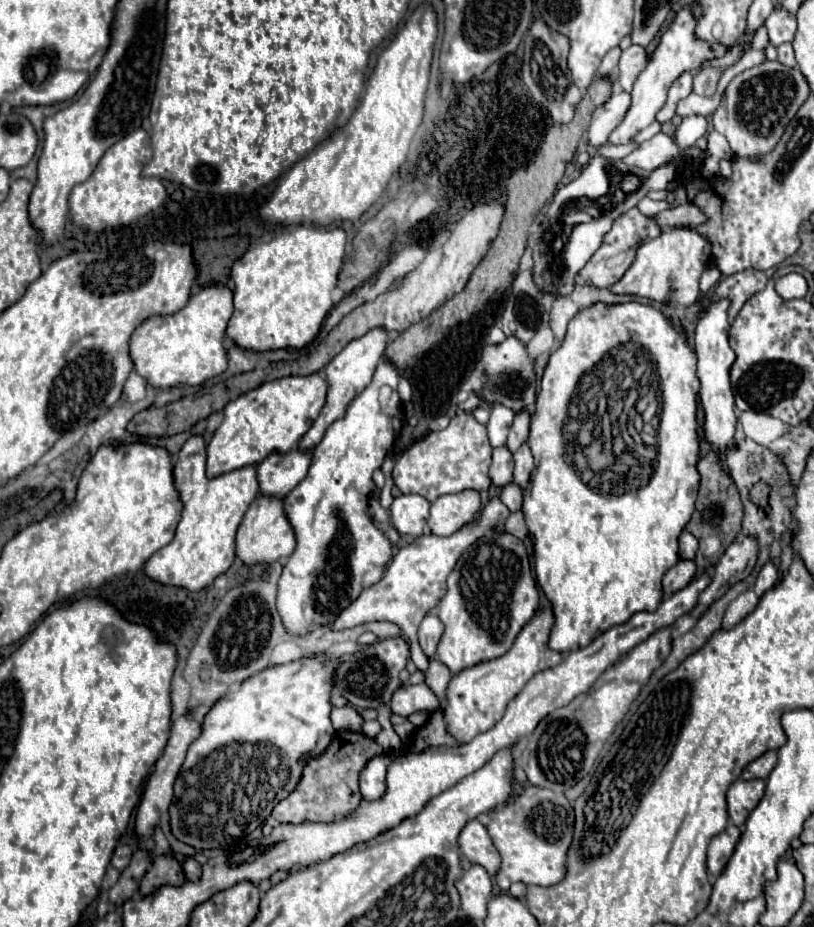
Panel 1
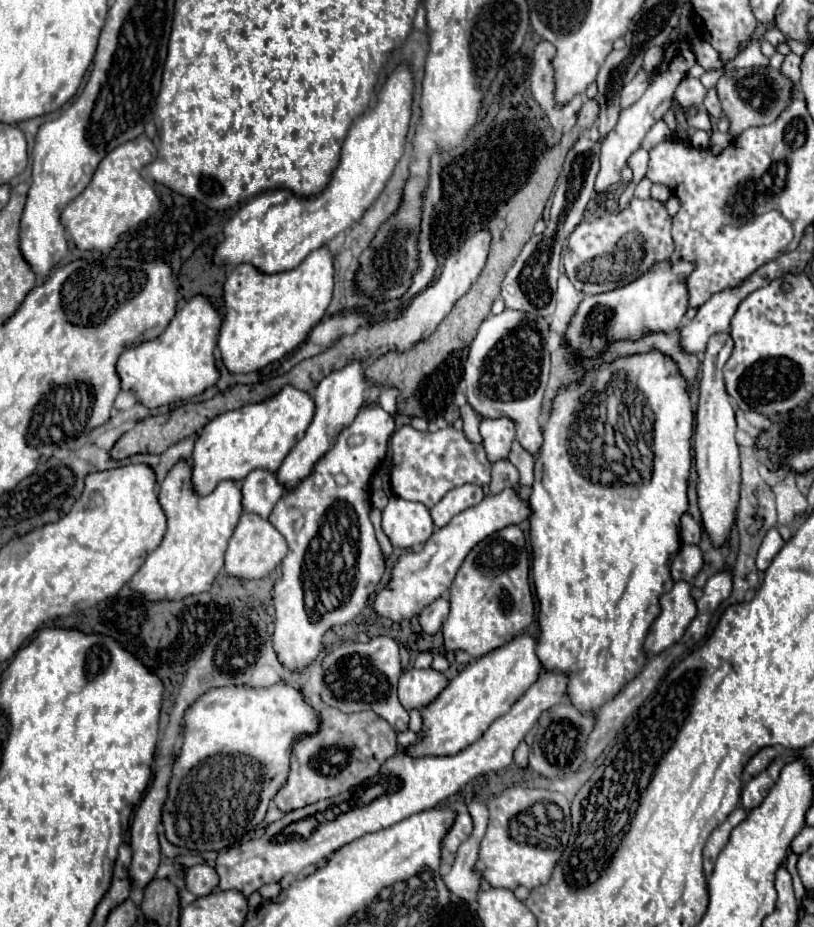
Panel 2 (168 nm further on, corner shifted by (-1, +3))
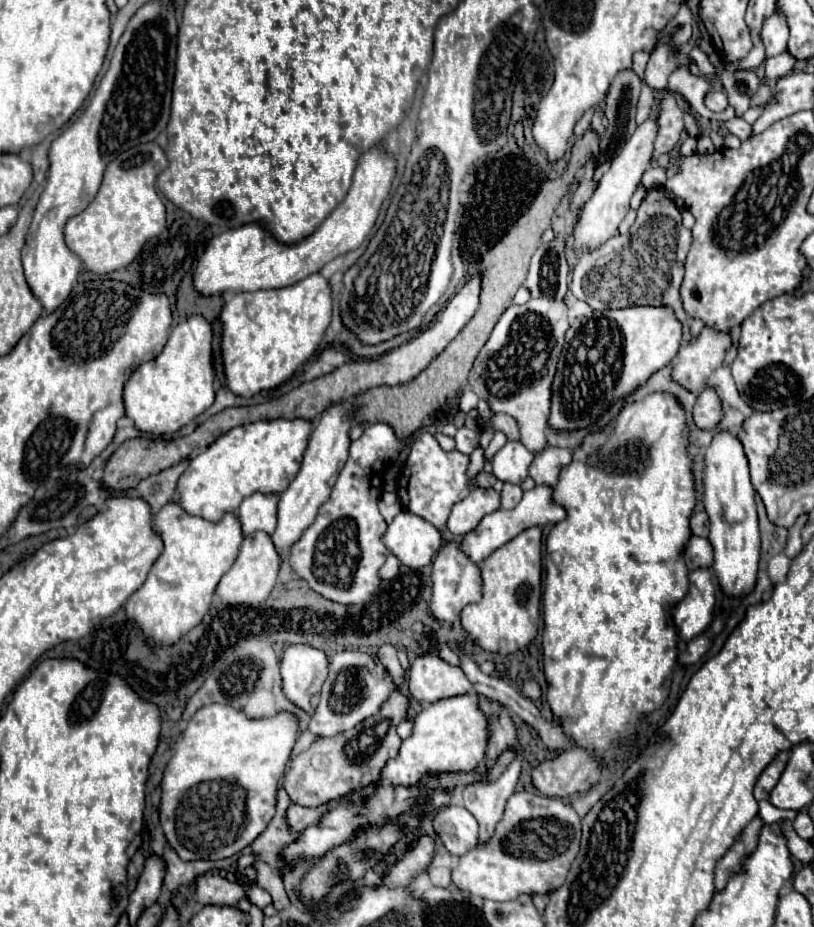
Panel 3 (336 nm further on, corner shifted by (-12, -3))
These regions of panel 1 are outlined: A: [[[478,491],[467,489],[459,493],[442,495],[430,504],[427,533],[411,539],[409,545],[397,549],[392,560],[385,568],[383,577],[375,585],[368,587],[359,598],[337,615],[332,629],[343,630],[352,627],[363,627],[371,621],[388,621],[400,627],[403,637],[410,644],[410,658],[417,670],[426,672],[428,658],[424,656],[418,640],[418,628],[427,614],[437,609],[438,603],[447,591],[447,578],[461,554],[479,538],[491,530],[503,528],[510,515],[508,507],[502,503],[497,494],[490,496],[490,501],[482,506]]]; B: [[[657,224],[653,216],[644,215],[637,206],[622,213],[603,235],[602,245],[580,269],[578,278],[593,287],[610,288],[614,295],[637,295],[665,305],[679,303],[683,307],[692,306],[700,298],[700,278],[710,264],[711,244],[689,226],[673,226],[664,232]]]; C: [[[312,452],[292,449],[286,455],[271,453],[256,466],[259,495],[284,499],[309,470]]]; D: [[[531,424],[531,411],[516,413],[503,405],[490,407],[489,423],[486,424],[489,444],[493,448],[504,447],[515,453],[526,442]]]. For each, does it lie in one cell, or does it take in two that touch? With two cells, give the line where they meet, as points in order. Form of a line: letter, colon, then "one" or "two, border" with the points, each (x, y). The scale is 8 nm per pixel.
A: two, border (482, 506), (471, 522), (463, 524), (448, 535), (439, 535), (429, 530), (427, 531)
B: two, border (663, 231), (654, 238), (646, 239), (635, 250), (634, 259), (630, 266), (609, 287)
C: one
D: two, border (516, 414), (507, 433), (506, 445)

